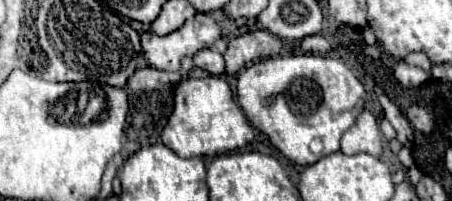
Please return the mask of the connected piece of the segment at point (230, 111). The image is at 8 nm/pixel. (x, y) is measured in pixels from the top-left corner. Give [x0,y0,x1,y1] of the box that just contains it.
[162,75,256,157]

